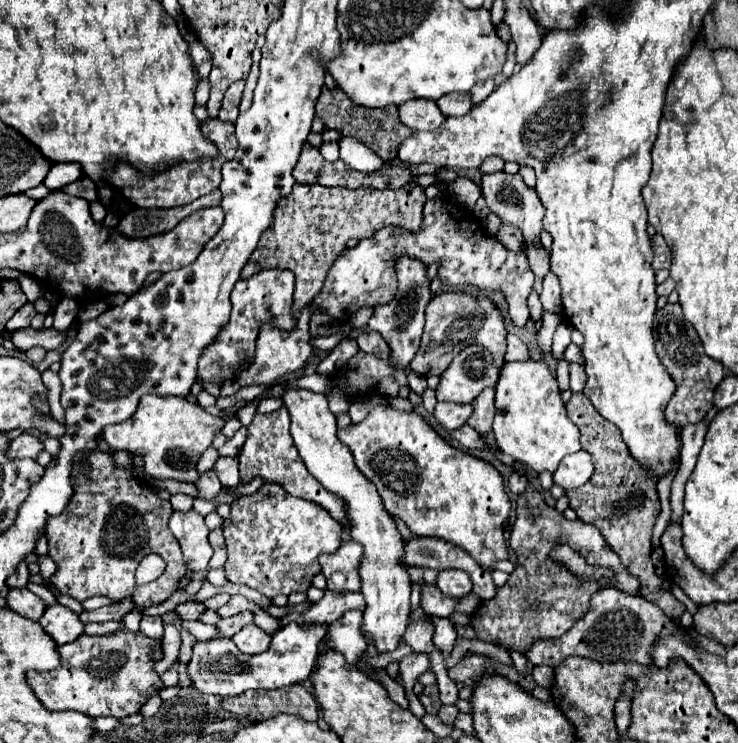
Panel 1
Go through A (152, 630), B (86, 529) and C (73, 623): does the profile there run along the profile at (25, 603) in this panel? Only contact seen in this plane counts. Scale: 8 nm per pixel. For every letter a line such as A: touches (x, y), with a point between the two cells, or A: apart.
A: apart
B: apart
C: touches (43, 613)

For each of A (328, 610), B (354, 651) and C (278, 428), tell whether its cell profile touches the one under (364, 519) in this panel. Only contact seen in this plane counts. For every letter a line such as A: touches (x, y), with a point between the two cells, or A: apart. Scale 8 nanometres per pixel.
A: touches (363, 599)
B: touches (361, 624)
C: touches (307, 468)

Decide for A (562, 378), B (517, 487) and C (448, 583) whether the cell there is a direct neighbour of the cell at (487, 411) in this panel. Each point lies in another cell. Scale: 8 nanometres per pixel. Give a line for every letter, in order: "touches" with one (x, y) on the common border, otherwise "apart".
A: apart
B: apart
C: apart

